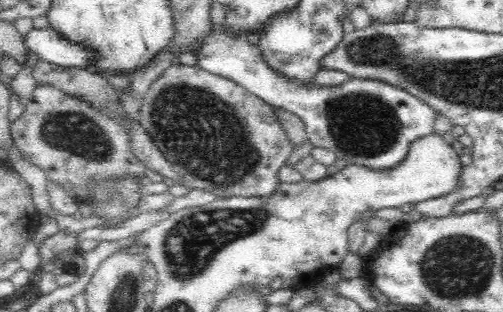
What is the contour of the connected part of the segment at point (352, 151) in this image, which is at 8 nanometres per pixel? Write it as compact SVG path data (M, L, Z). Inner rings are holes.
M218 34L205 39L194 50L199 57L197 66L237 82L271 106L290 111L304 122L307 139L314 147L334 152L348 165L389 173L406 160L411 144L435 133L436 112L396 86L352 77L335 87L318 87L315 84L298 87L266 68L259 48L251 45L246 38Z

